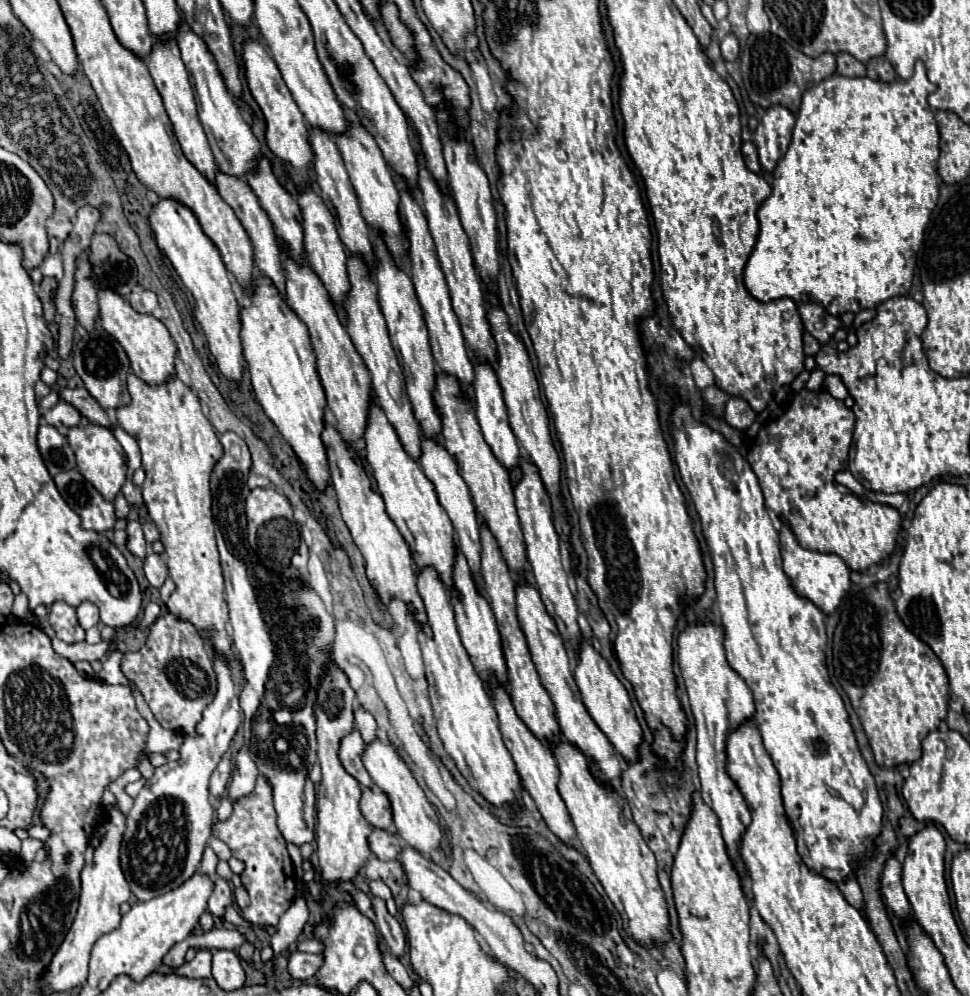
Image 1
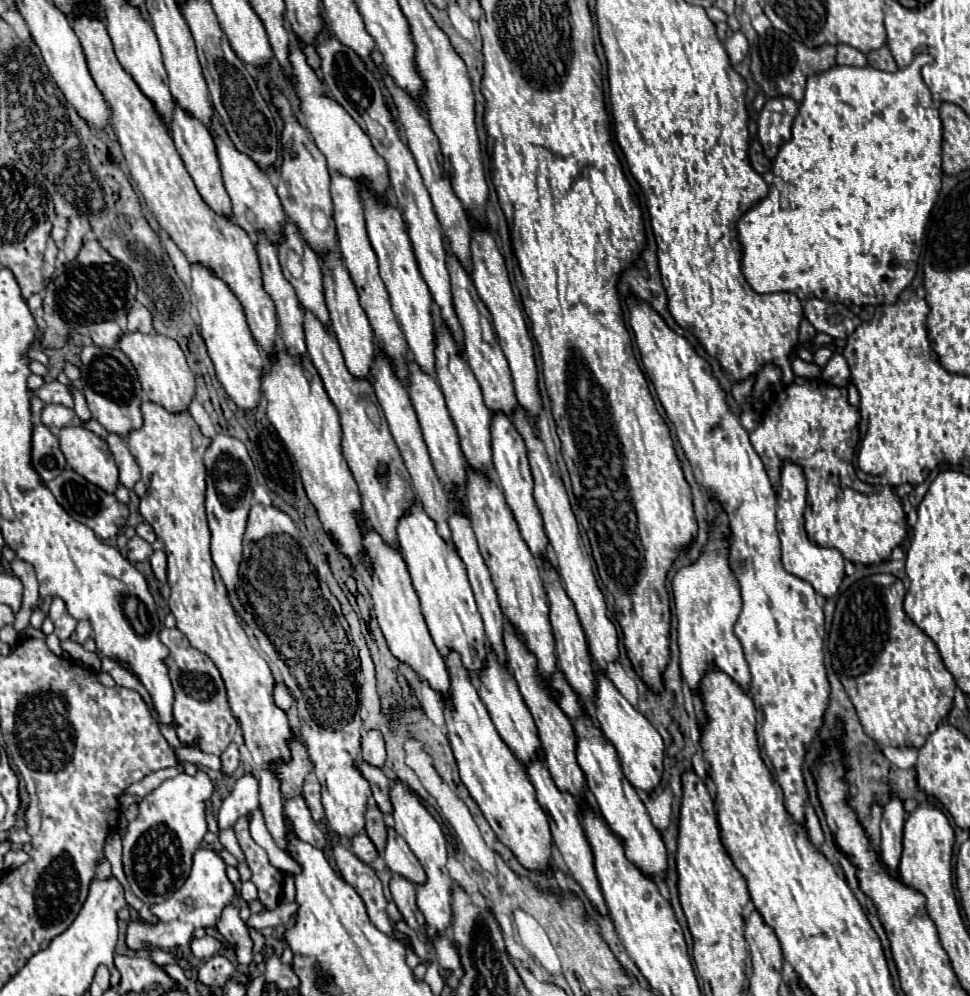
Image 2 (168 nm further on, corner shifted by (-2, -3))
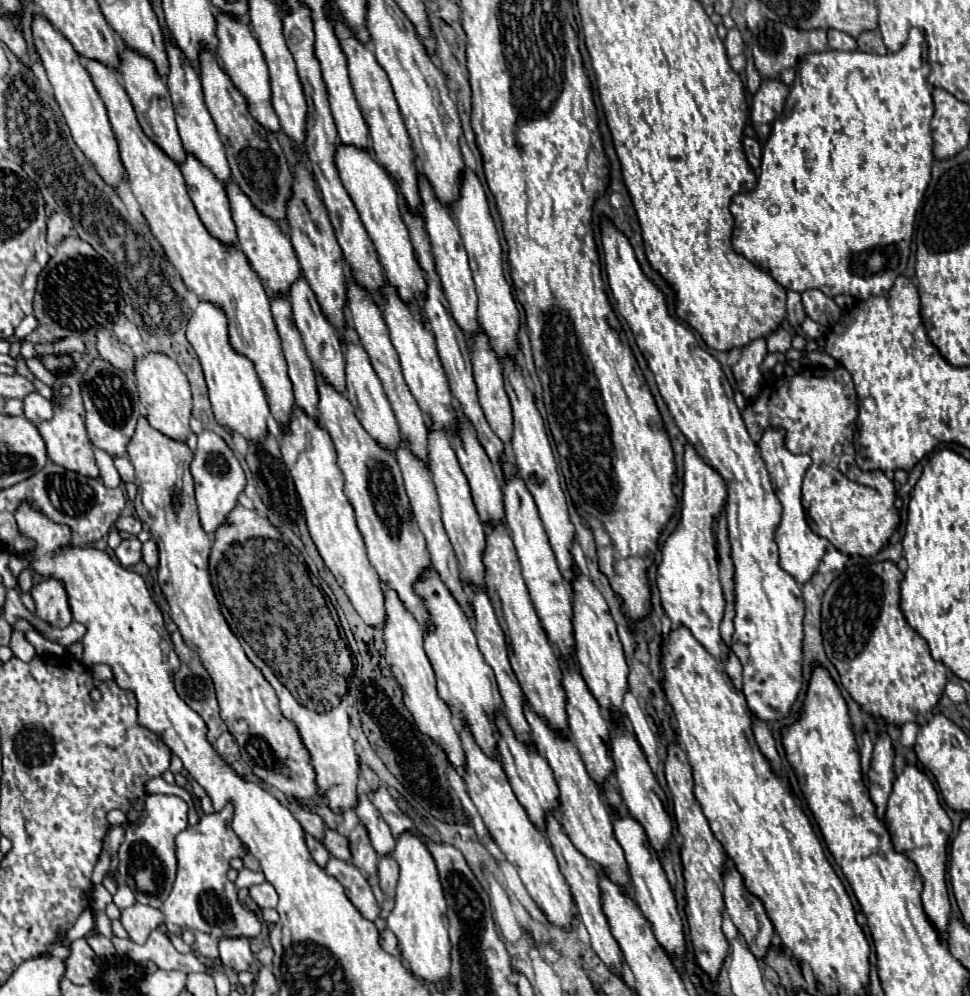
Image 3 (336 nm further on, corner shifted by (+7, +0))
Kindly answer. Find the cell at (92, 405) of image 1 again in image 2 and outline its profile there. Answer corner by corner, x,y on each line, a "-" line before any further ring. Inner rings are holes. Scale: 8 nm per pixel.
60,381
44,383
44,387
38,389
36,395
44,403
58,403
58,405
64,405
64,407
74,407
74,397
72,397
70,389
66,385
62,385

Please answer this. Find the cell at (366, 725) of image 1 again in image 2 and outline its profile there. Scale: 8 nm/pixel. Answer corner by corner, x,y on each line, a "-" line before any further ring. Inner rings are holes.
370,729
370,731
364,733
364,737
362,737
362,757
370,765
376,765
376,767
384,765
386,745
384,745
384,737
382,737
380,731

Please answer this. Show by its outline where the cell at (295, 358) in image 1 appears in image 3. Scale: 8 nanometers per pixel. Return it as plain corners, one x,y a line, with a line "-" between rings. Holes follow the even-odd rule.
297,410
289,430
283,430
281,434
281,452
295,480
311,540
315,542
325,566
331,570
361,620
371,628
383,628
387,620
383,606
385,596
379,576
367,562
363,536
355,526
355,512
343,494
343,474
339,474
339,466
335,466
335,448
331,446
331,436
315,420
307,418
303,410

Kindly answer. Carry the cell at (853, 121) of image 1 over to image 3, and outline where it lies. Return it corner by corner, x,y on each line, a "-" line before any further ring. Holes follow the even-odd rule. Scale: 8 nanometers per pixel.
913,28
909,34
907,44
899,52
887,52
883,56
871,52
843,52
843,50
825,50
825,52
811,52
805,54
797,68
797,78
791,86
787,96
783,114
775,120
767,144
763,146
763,160
761,160
761,176
757,178
757,186
751,192
745,192
741,198
737,194
731,202
731,214
735,218
735,232
733,232
733,246
739,254
747,260
757,264
759,268
767,270
785,290
799,290
805,292
809,288
823,290
827,296
847,294
853,298
869,298
887,294
893,286
893,280
905,270
909,258
909,246
913,238
913,224
919,202
927,190
931,180
931,166
933,166
933,140
931,140
931,116
933,116
933,100
927,88
929,64
923,60
923,42
925,36
921,30

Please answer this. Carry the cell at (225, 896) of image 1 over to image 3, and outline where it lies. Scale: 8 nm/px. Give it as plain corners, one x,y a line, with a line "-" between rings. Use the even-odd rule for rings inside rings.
223,938
219,944
219,952
221,952
223,966
233,970
235,974
249,970
253,962
253,954
245,938

